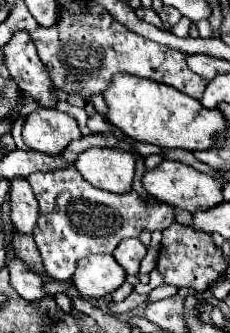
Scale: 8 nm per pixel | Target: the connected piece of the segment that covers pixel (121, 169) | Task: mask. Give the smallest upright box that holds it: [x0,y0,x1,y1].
[75,148,137,192]

